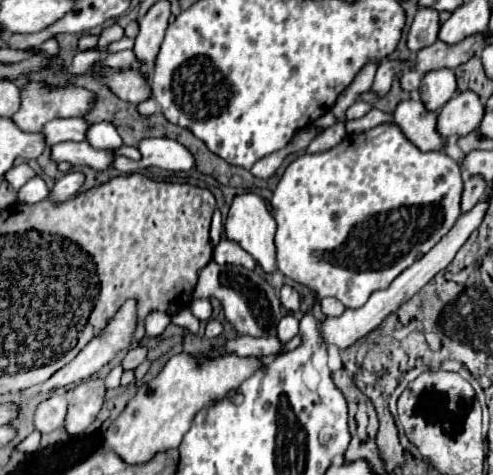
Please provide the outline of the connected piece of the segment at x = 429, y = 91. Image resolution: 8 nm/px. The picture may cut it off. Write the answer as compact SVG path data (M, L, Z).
M437 69L423 75L421 101L429 111L439 111L457 91L457 77L453 69Z

